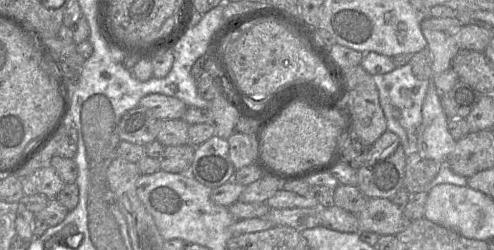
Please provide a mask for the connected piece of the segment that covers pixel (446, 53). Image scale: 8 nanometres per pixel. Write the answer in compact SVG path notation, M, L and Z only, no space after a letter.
M422 29L433 57L433 76L451 68L452 59L455 57L459 48L452 35L445 32Z

